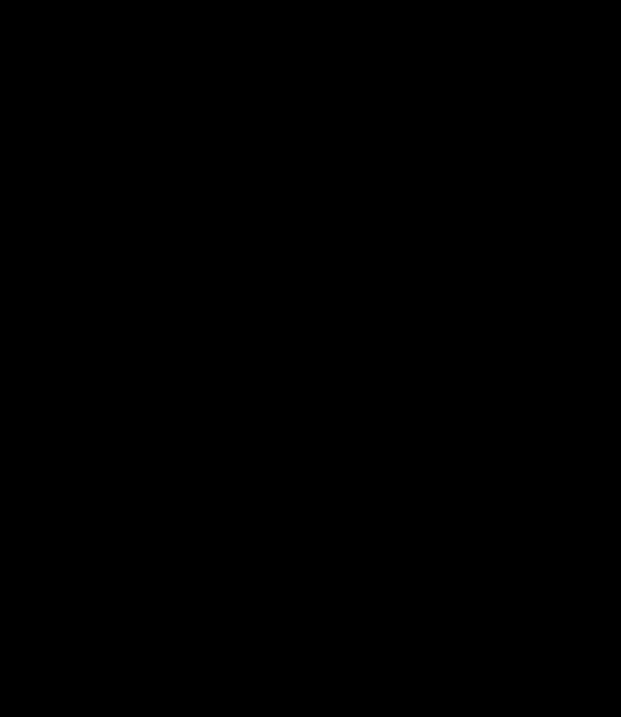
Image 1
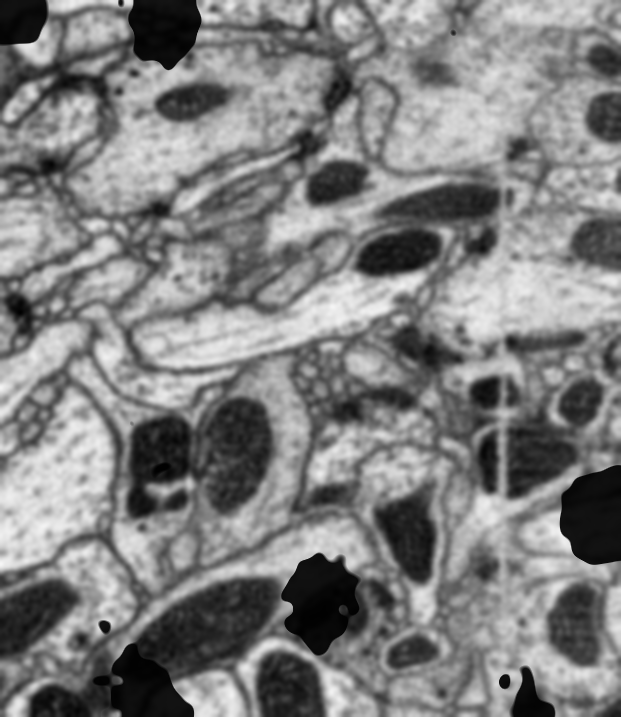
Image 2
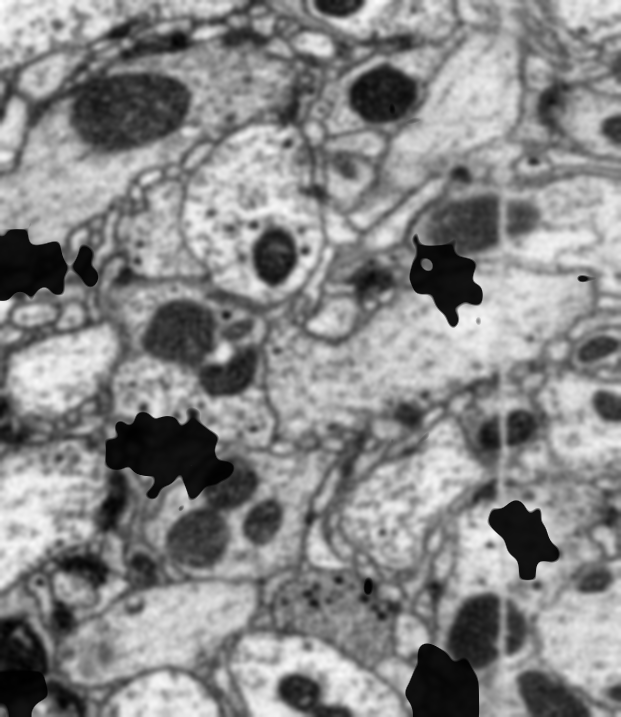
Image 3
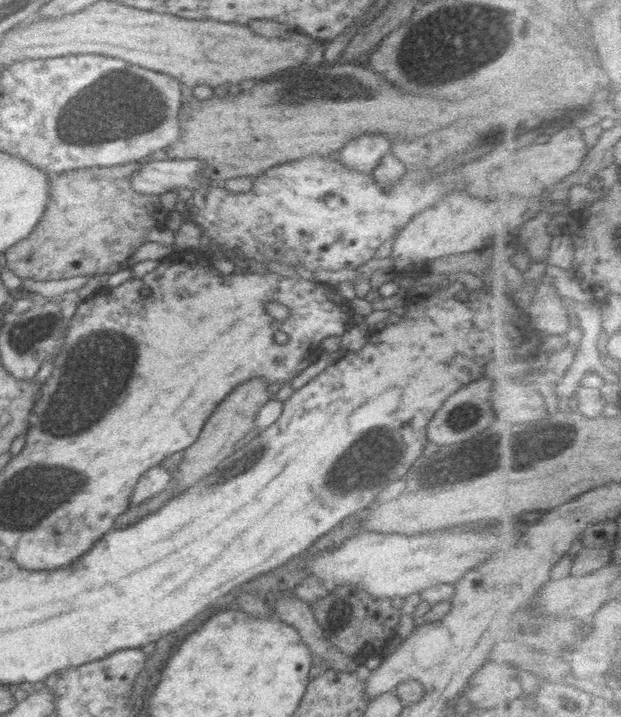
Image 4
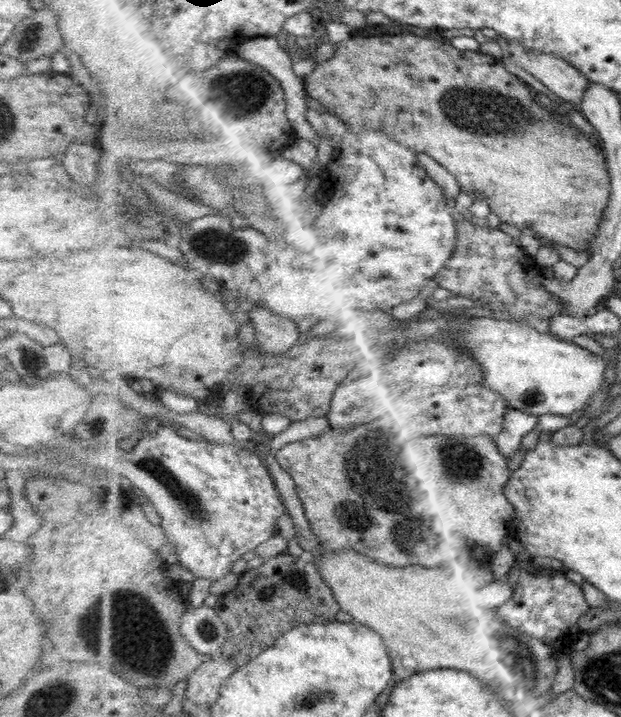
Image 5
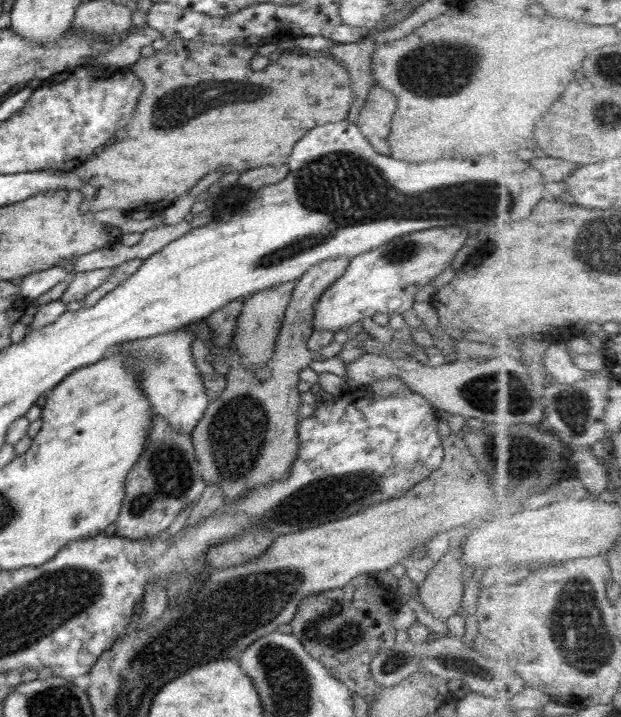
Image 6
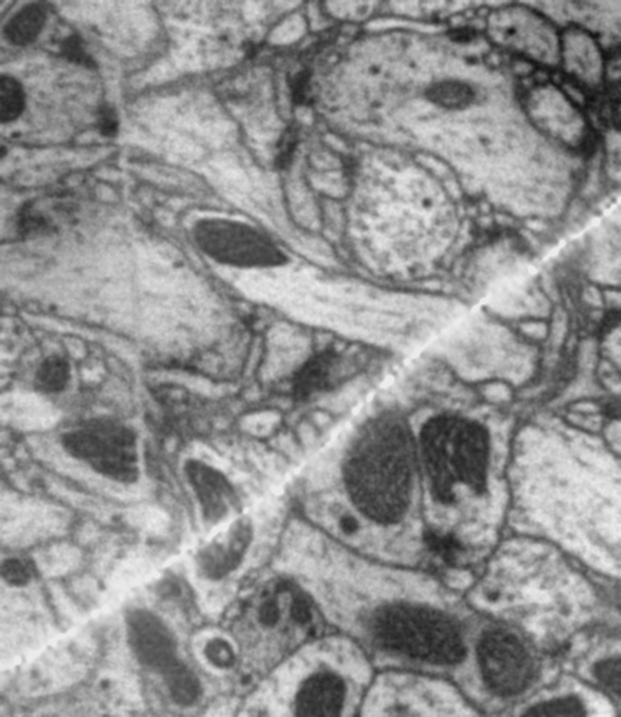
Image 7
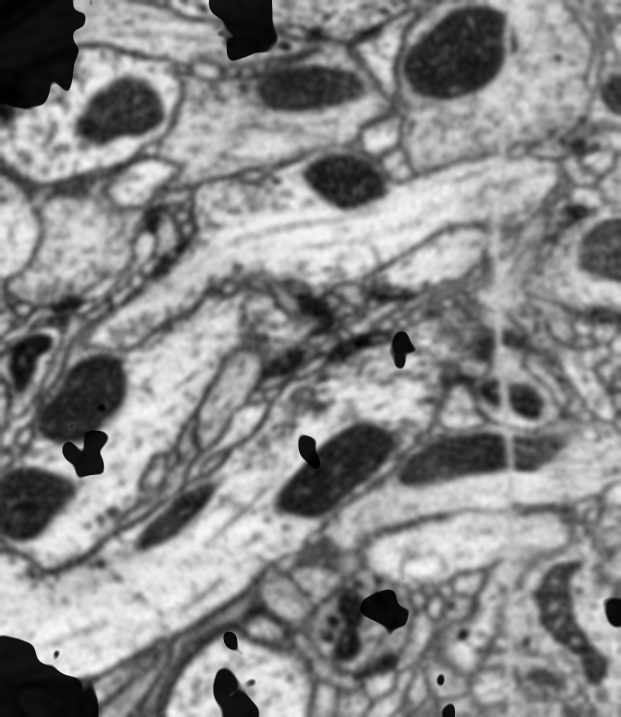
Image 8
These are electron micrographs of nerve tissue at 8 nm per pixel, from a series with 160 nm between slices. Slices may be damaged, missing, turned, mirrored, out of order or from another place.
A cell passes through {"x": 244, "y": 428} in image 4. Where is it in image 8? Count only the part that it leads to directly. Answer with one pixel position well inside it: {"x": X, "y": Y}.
{"x": 240, "y": 375}

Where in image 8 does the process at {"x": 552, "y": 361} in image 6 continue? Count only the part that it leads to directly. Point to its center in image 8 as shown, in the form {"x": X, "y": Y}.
{"x": 579, "y": 367}

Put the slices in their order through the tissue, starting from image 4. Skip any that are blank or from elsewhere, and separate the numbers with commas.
4, 8, 6, 2, 7, 5, 3

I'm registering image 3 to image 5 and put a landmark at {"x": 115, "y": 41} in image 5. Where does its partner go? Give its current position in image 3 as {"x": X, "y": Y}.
{"x": 497, "y": 49}

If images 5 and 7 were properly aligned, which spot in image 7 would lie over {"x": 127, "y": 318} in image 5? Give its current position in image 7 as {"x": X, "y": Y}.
{"x": 149, "y": 308}

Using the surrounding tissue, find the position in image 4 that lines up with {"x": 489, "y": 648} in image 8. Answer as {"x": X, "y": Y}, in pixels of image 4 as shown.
{"x": 478, "y": 656}

